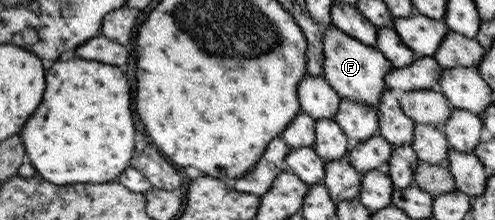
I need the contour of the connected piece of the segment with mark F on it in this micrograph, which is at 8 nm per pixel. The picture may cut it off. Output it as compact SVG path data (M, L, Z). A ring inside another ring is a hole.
M334 26L326 27L323 31L323 80L336 91L340 98L362 102L376 109L380 94L387 90L385 77L393 70L391 63L378 49L365 46Z

